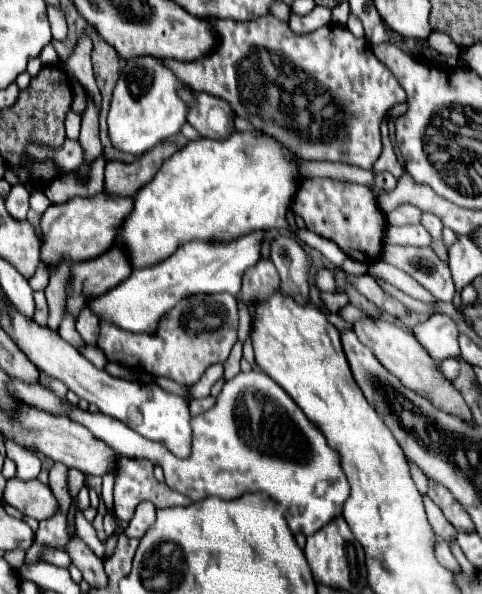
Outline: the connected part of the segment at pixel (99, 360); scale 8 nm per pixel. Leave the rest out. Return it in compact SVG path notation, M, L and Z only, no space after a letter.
M85 344L85 346L81 346L81 348L79 348L79 352L81 352L87 360L91 360L97 368L105 368L107 358L105 358L105 354L103 354L97 346L89 346L89 344Z

